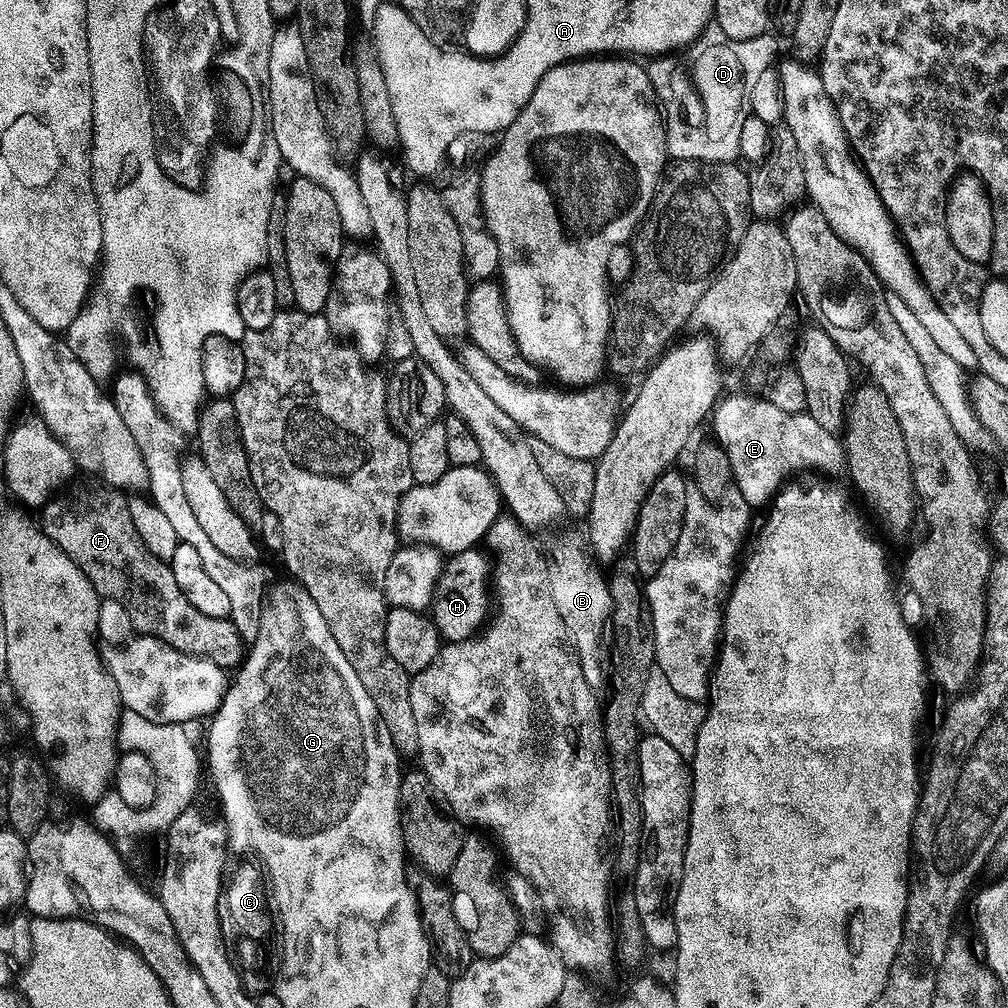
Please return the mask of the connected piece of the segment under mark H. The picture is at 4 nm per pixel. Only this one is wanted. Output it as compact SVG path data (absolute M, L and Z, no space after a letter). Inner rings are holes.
M468 548L464 552L453 552L444 560L444 569L440 572L430 601L430 619L440 631L441 641L457 644L468 640L481 629L489 615L490 596L486 591L485 553L481 552L476 548Z

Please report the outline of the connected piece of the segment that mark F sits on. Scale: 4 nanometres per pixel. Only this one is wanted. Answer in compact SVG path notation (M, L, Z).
M103 482L76 483L57 491L43 505L38 523L46 535L90 578L101 598L126 606L139 635L158 638L182 654L202 656L225 670L235 669L246 655L246 640L244 644L231 619L206 618L202 610L190 606L186 594L174 582L171 563L150 554L146 542L138 538L128 509L129 497Z

